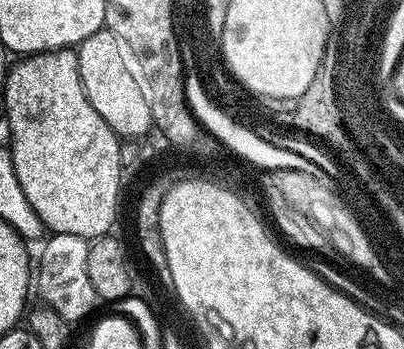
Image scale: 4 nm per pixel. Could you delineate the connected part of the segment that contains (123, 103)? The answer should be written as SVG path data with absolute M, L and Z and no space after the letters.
M107 29L91 33L76 48L79 61L79 77L83 81L83 89L95 105L95 113L107 121L107 125L119 137L125 135L145 135L153 127L151 109L147 109L147 101L143 101L143 93L139 85L135 85L135 77L127 58L127 51L121 46L119 37Z

